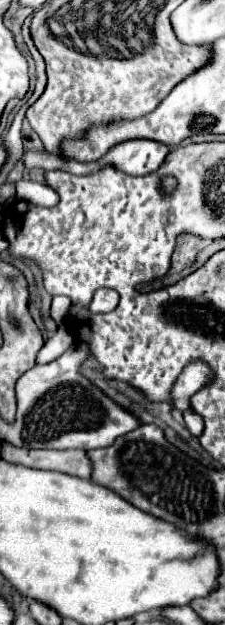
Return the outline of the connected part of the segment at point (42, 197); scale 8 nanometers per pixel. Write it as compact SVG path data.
M21 179L16 182L16 199L37 206L50 207L58 203L59 196L44 183Z

